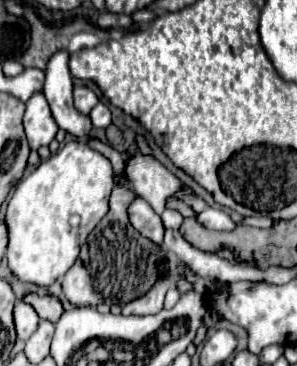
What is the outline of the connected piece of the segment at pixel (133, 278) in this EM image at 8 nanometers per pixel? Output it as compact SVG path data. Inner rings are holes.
M114 186L108 214L88 236L88 242L82 246L76 264L68 270L68 274L62 280L62 290L68 302L74 306L98 306L100 302L108 306L120 306L120 300L122 304L126 304L146 294L160 278L168 274L176 278L186 278L192 284L192 288L204 296L210 292L226 290L228 284L214 278L202 278L196 272L192 272L186 264L176 264L170 270L164 268L164 262L168 262L168 252L162 246L152 244L152 240L146 240L146 236L142 236L128 220L126 206L130 202L130 192L132 190L126 186Z

